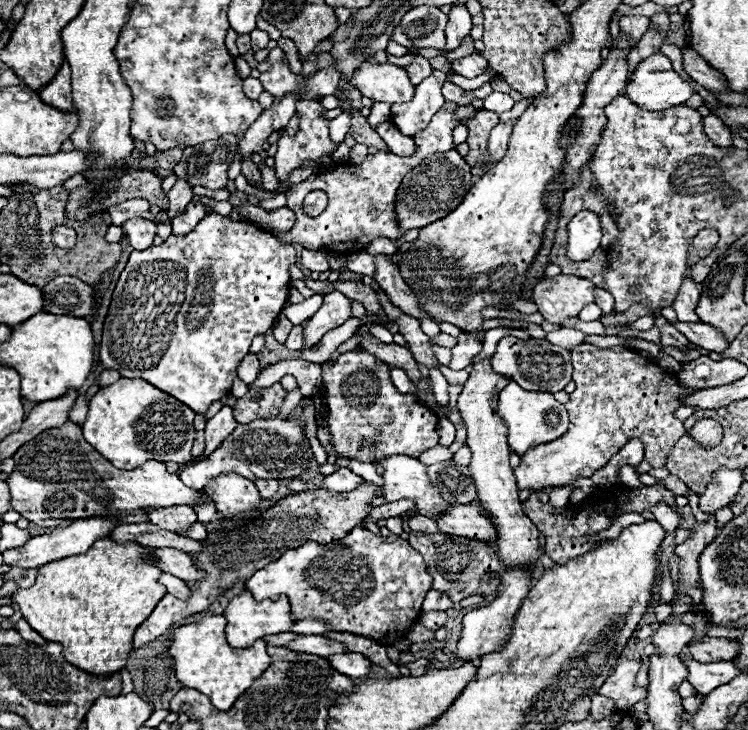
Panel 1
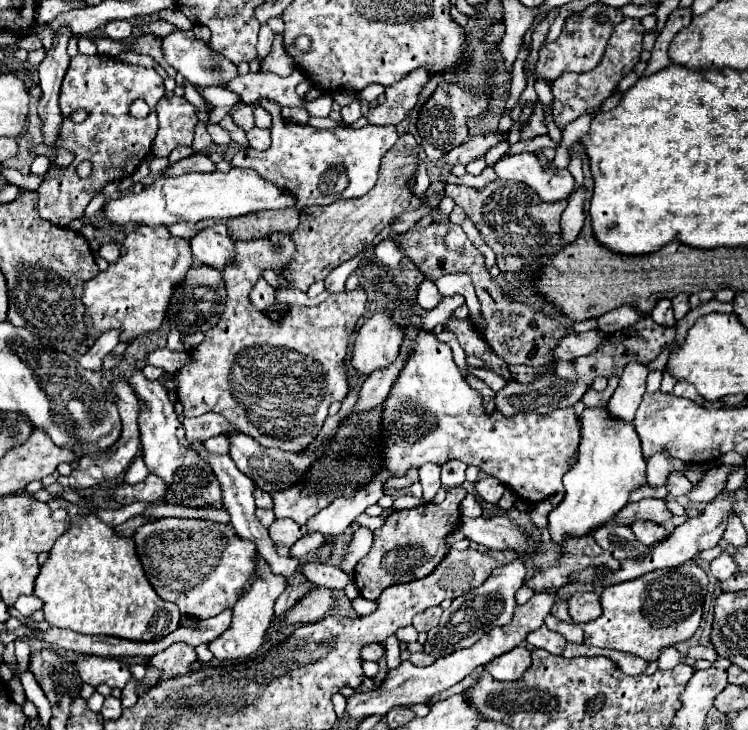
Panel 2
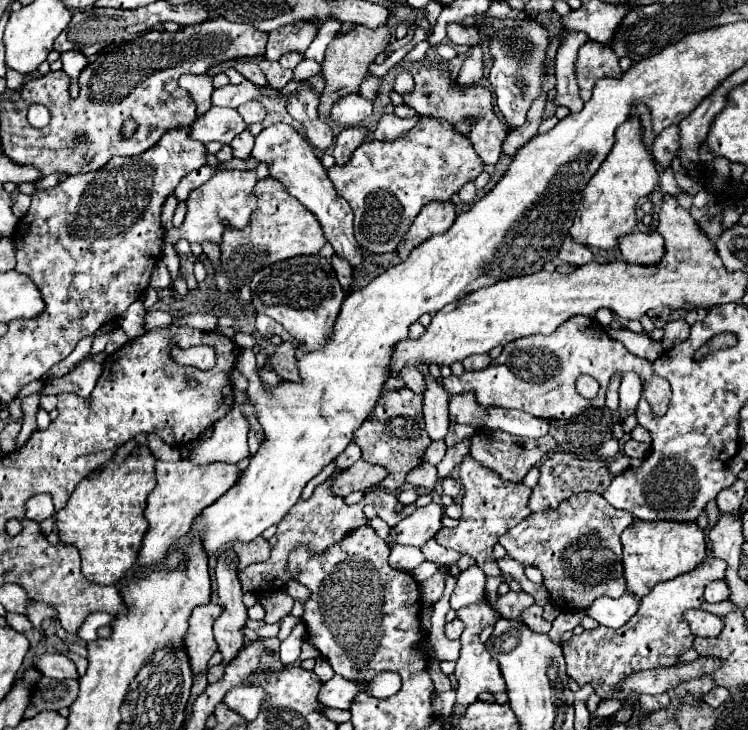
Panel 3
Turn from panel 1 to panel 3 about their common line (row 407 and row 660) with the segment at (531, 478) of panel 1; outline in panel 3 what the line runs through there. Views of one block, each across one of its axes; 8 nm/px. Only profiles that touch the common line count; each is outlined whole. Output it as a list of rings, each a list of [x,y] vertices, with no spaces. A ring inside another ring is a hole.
[[[708,556],[696,572],[686,572],[676,580],[656,584],[648,596],[640,600],[638,612],[618,630],[598,626],[594,630],[584,630],[580,636],[572,636],[564,642],[564,658],[568,666],[568,676],[574,678],[580,686],[592,684],[594,692],[604,698],[620,680],[650,670],[656,666],[672,666],[678,662],[680,654],[692,648],[694,636],[684,620],[688,608],[698,608],[704,602],[704,588],[710,580],[722,580],[726,576],[724,560]]]

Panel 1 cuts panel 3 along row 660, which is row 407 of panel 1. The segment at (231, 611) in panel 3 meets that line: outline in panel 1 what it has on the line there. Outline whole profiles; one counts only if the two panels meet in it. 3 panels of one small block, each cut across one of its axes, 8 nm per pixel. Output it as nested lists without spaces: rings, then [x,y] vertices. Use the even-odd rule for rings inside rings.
[[[222,406],[222,410],[210,418],[206,422],[206,450],[204,456],[212,454],[216,448],[222,446],[222,442],[228,438],[228,434],[232,434],[232,430],[238,426],[238,422],[232,416],[232,408],[230,406]]]

